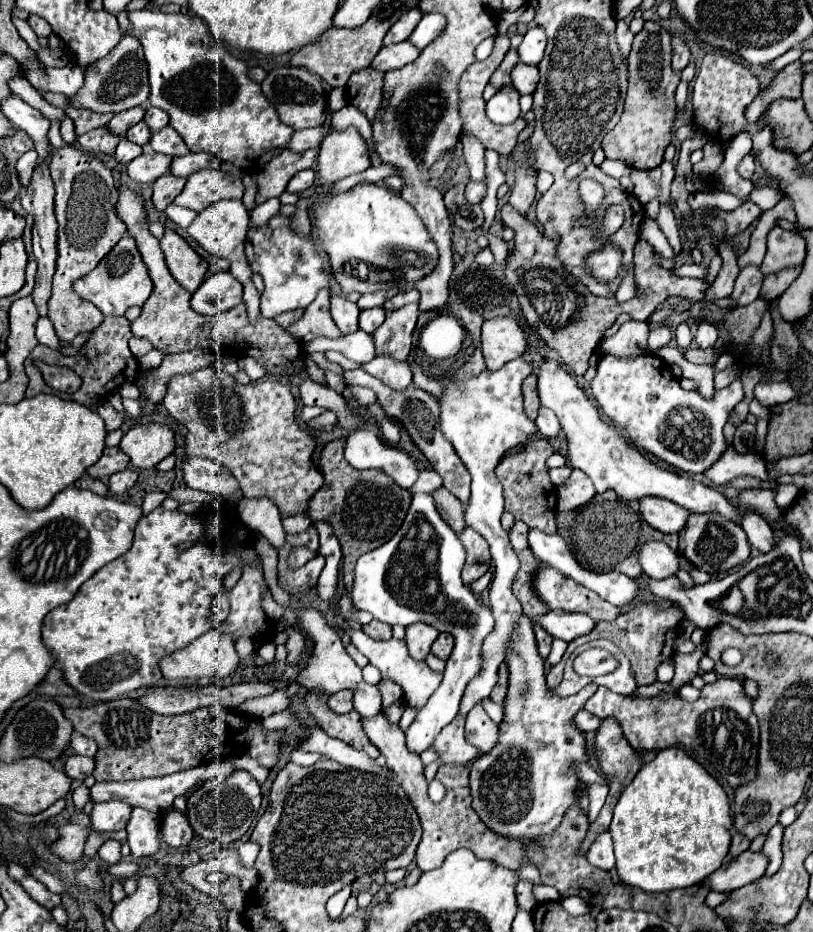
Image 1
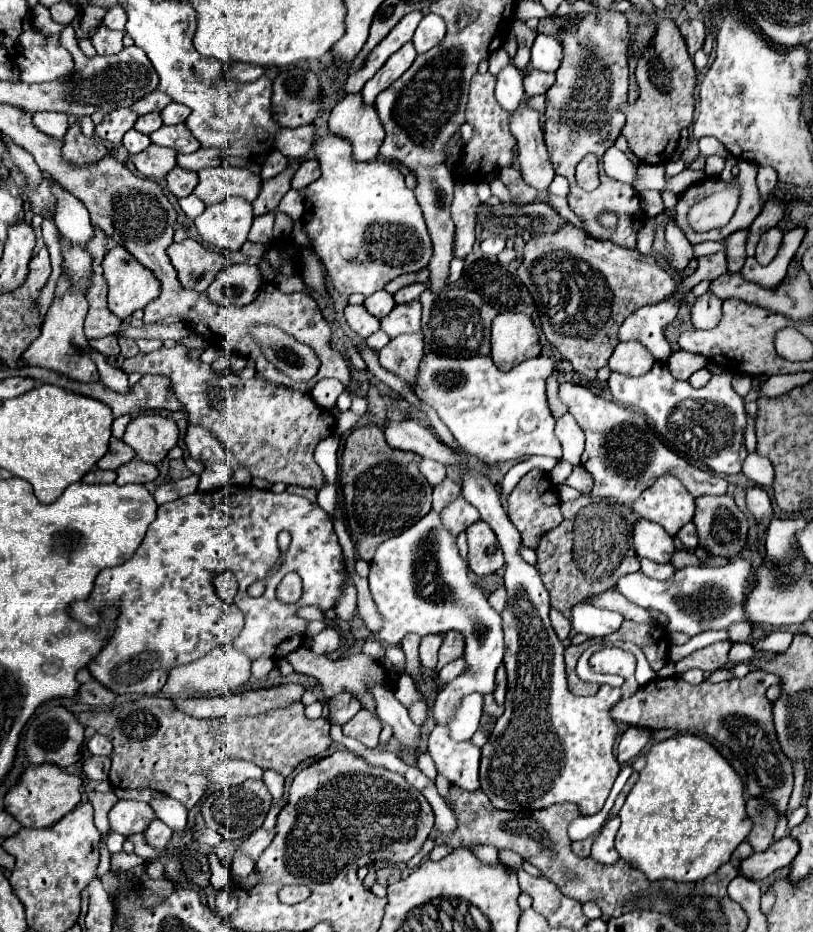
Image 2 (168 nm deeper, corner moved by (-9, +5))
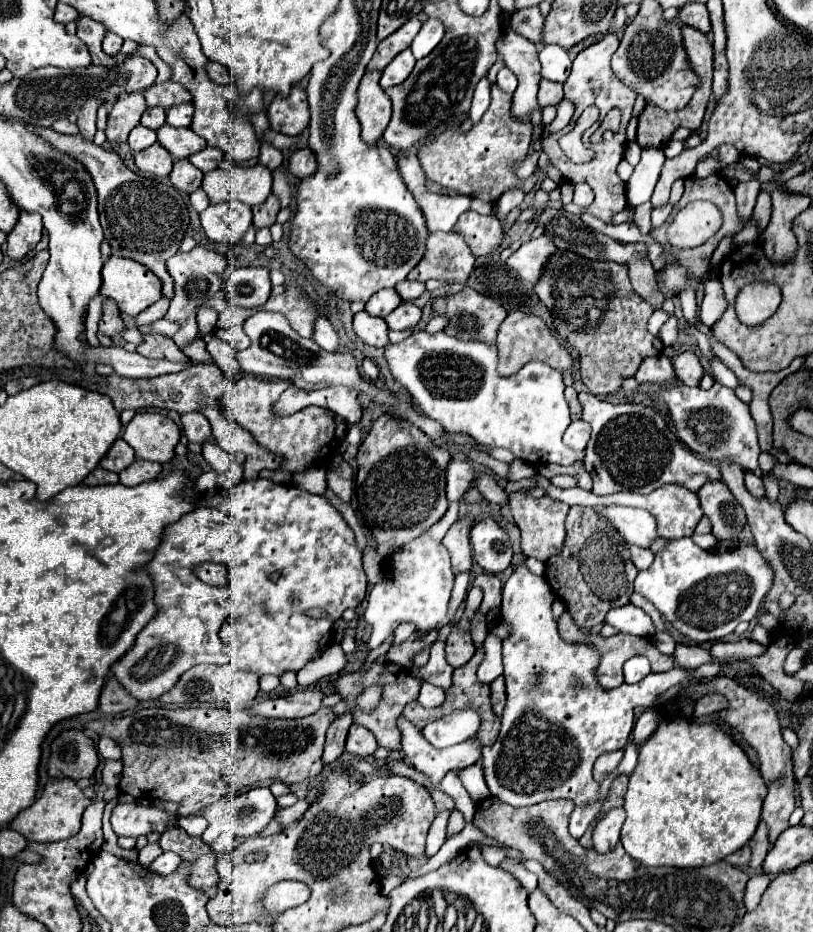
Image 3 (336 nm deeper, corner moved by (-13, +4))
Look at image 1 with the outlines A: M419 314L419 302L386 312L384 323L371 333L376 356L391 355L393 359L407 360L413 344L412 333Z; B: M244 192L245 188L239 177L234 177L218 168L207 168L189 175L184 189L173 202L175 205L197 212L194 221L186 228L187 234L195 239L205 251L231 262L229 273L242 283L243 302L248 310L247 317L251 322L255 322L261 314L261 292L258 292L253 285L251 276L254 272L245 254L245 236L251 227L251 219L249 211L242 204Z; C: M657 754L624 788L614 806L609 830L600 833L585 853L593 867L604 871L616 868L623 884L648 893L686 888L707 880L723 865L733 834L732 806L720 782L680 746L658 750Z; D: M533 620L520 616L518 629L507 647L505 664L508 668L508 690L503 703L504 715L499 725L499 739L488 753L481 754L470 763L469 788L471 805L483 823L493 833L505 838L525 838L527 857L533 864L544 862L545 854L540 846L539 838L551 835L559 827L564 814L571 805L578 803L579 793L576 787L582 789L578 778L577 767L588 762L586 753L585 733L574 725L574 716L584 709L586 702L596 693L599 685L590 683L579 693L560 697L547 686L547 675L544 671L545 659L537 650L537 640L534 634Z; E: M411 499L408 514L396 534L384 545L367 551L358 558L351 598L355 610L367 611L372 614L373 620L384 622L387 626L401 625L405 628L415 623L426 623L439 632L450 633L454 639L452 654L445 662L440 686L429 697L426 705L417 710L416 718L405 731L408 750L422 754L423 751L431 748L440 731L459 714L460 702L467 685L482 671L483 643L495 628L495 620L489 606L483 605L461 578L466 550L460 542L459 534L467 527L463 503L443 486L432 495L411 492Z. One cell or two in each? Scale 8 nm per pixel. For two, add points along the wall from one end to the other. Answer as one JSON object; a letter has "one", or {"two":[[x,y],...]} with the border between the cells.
{"A":"one","B":{"two":[[240,200],[216,200],[197,212]]},"C":{"two":[[609,830],[613,849],[615,867]]},"D":"one","E":{"two":[[432,495],[434,506],[439,516],[458,534]]}}

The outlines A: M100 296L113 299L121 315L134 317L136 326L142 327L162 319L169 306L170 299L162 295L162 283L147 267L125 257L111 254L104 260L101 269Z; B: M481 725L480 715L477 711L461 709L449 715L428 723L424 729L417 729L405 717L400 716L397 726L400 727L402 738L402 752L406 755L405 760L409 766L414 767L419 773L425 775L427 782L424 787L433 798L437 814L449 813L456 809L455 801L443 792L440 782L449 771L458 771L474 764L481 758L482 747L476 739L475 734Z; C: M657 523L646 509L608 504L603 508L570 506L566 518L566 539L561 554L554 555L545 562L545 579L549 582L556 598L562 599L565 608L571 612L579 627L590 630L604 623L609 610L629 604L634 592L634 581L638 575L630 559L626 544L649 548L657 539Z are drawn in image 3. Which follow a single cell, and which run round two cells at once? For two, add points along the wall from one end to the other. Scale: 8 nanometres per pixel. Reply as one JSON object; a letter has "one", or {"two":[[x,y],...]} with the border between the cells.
{"A":{"two":[[162,296],[148,306],[134,317]]},"B":{"two":[[422,730],[422,734],[437,748],[446,747],[467,738],[473,738]]},"C":{"two":[[597,509],[596,514],[603,518],[626,543]]}}

